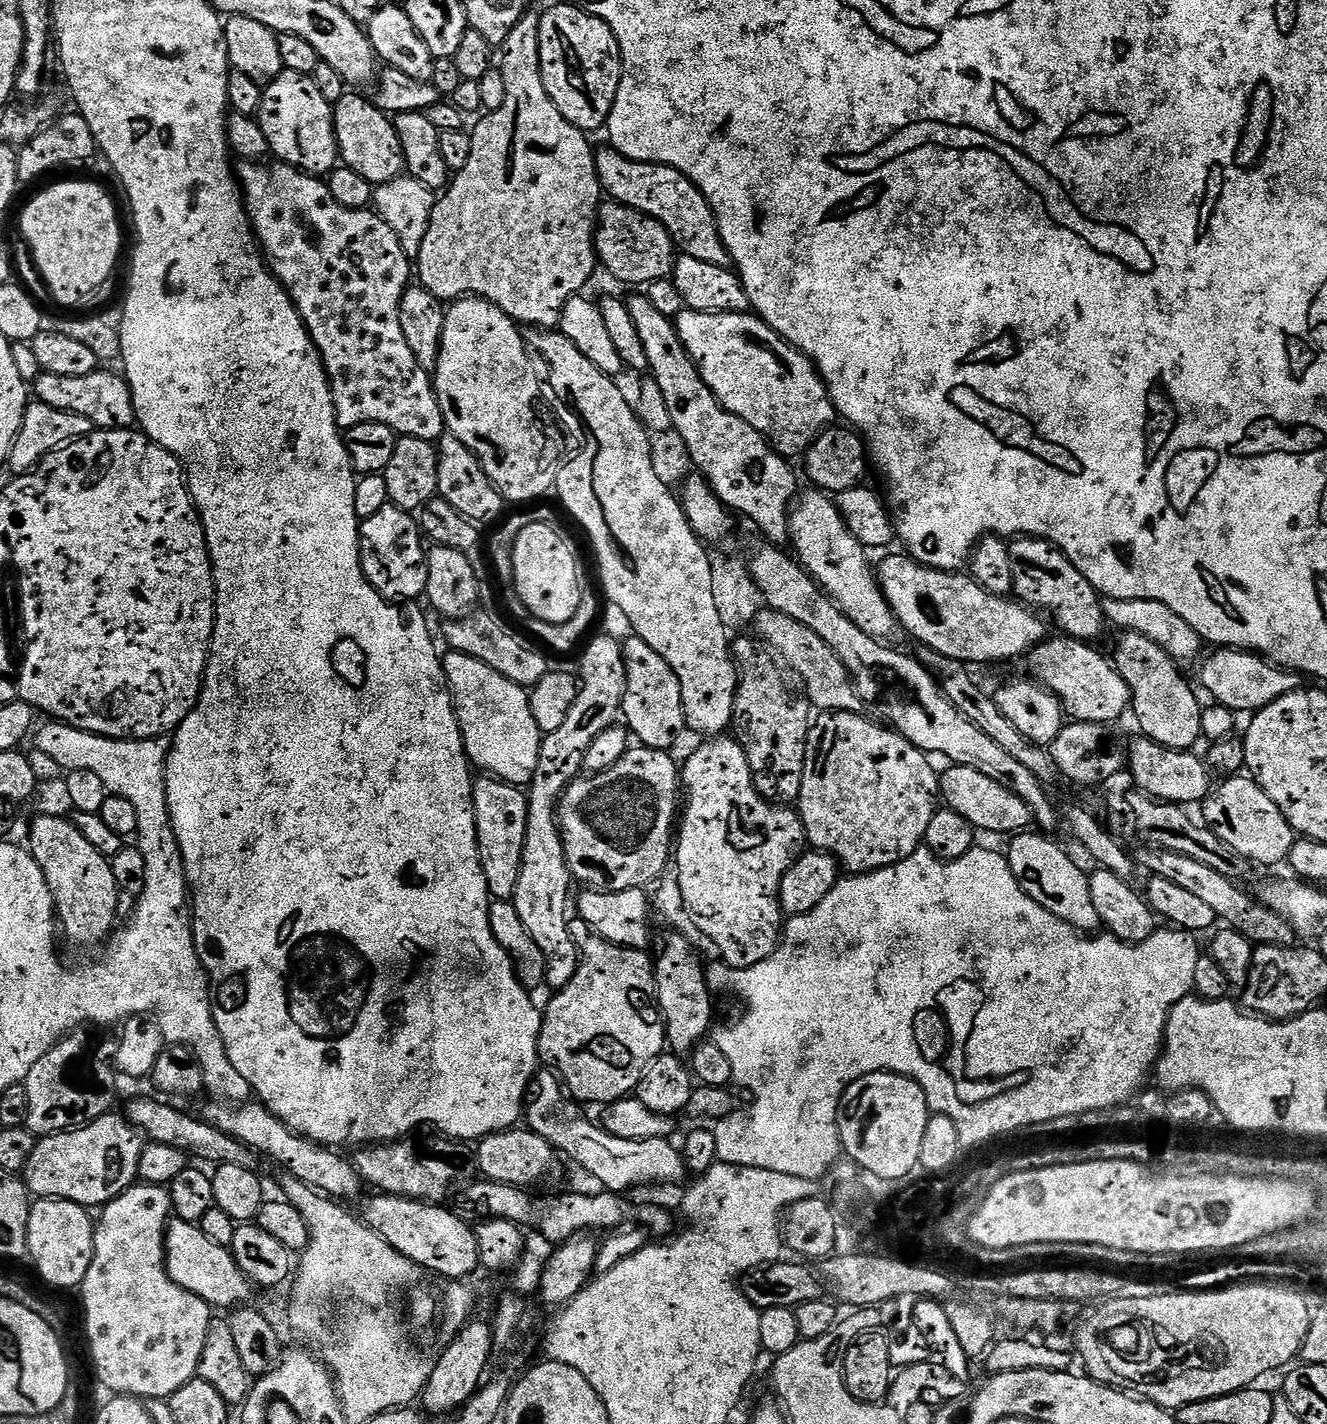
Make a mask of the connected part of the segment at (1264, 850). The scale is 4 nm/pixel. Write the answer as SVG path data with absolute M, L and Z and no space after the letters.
M1244 774L1225 779L1221 784L1224 785L1209 792L1207 800L1203 801L1203 823L1214 834L1218 834L1218 838L1226 842L1226 846L1238 850L1238 854L1242 854L1242 858L1250 863L1257 866L1283 865L1298 834L1278 810L1278 806L1274 806L1270 794L1266 794L1262 786L1258 786L1255 780Z

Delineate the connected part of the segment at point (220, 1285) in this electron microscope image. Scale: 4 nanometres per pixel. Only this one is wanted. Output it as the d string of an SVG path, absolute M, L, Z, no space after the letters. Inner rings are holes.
M169 1219L168 1229L164 1235L164 1261L171 1280L178 1282L182 1290L190 1290L190 1294L202 1298L213 1309L235 1309L243 1305L247 1301L244 1299L254 1292L253 1285L248 1277L242 1274L231 1251L210 1242L210 1238L202 1234L199 1224Z

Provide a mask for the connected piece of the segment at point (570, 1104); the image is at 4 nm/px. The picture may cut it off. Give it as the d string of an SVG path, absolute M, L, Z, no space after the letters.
M551 1070L537 1071L534 1077L534 1091L526 1104L526 1126L534 1134L546 1138L550 1146L557 1153L573 1156L580 1168L585 1168L594 1179L600 1183L599 1187L605 1192L617 1194L627 1193L627 1188L640 1188L643 1184L676 1184L686 1176L684 1157L681 1149L672 1145L671 1139L647 1140L646 1142L626 1142L626 1138L614 1138L599 1123L591 1124L583 1116L581 1105L568 1095L561 1079Z

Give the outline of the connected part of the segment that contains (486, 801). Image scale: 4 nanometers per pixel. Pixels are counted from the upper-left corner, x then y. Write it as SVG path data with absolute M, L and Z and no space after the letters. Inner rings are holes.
M489 774L480 777L472 785L472 809L476 819L480 865L486 874L489 897L492 900L511 900L514 890L518 890L518 874L522 870L528 798L515 784Z

